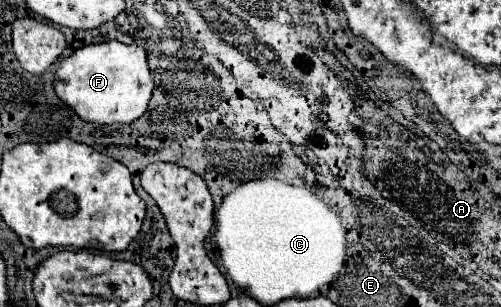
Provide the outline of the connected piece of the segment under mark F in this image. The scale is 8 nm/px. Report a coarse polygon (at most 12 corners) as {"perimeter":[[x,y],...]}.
{"perimeter":[[135,44],[75,50],[55,92],[83,120],[131,124],[153,76]]}

